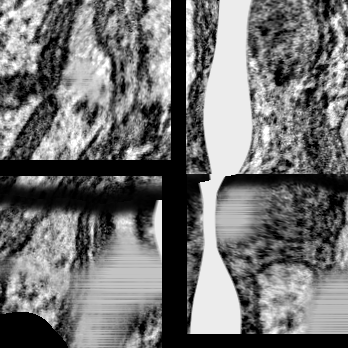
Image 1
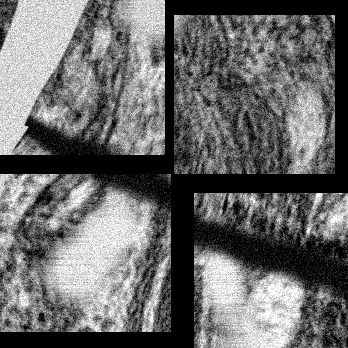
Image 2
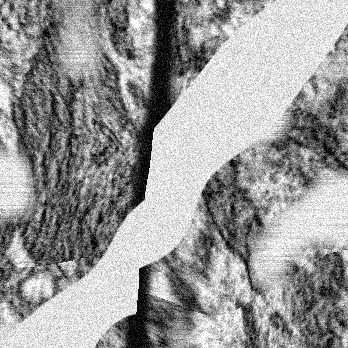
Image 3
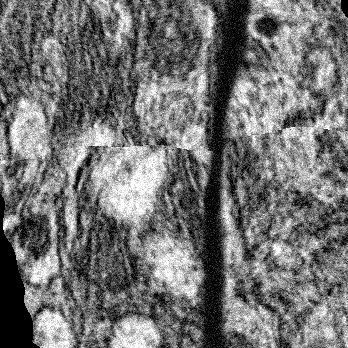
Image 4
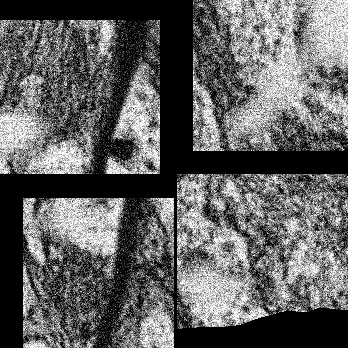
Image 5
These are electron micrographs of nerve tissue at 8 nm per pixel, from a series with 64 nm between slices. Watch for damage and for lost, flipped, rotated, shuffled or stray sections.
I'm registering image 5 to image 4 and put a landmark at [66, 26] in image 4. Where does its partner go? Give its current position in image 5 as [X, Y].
[48, 57]

